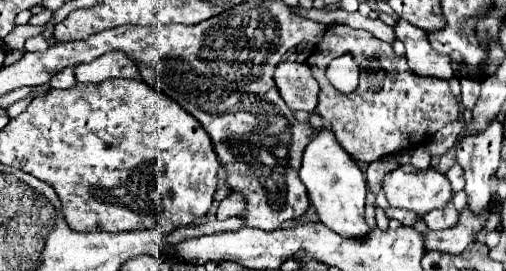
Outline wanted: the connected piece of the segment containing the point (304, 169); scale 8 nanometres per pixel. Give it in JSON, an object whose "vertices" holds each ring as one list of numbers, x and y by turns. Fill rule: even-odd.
{"vertices":[[327,128,319,130,317,136,311,140,311,144,305,148,299,176,305,188,309,190,309,200,315,206,319,220,329,230,333,230,341,238,355,238,355,240,367,238,371,228,365,222,365,192,367,192,365,176,359,170,359,166,351,160,351,156,339,146,331,130]]}

